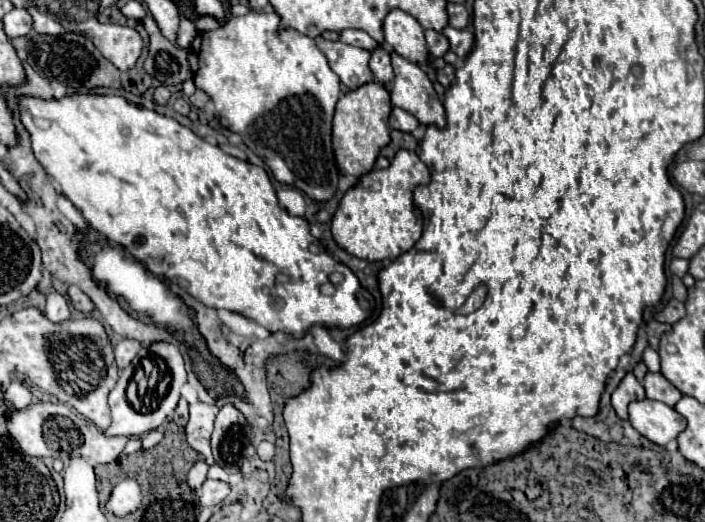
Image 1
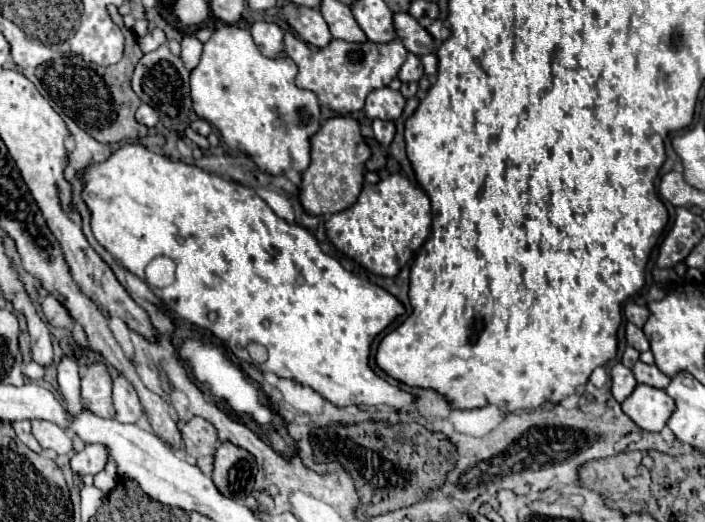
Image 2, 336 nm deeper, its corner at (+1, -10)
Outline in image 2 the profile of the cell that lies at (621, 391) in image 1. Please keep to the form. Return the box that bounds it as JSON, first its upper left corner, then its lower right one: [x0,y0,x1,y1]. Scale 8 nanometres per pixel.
[612,364,638,402]

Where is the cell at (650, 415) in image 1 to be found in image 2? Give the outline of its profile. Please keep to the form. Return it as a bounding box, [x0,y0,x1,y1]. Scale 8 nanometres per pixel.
[622,384,676,432]

